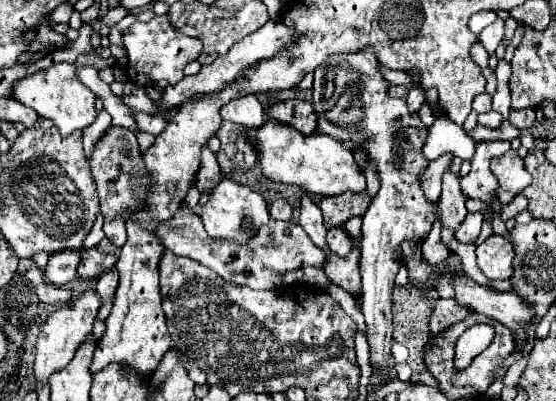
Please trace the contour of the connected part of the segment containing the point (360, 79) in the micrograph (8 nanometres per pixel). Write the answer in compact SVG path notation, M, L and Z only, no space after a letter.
M371 48L349 52L349 54L333 54L325 60L323 66L315 68L313 82L313 108L317 114L317 130L341 140L349 146L361 144L365 146L369 160L375 160L381 178L381 190L373 198L367 214L363 216L363 240L361 240L361 278L363 278L363 316L367 324L367 340L371 346L371 362L379 366L377 372L371 374L371 384L387 384L389 376L389 360L391 360L391 340L393 340L393 318L391 318L391 290L393 280L399 270L397 264L397 248L407 238L427 238L433 226L433 204L425 200L419 184L419 176L427 168L427 160L421 156L421 148L427 136L427 128L423 126L417 114L409 114L405 100L387 96L389 84L383 80L379 72L379 62Z

